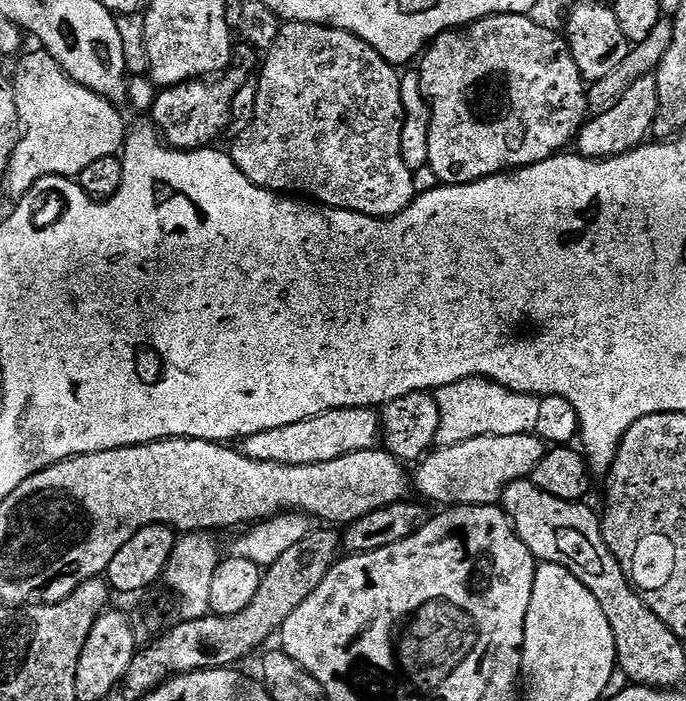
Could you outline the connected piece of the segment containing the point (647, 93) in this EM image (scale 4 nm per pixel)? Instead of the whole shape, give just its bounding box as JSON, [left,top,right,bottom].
[575,78,656,160]

